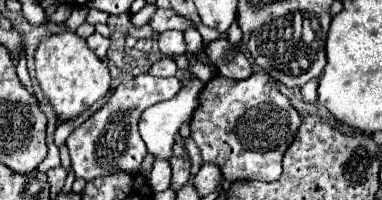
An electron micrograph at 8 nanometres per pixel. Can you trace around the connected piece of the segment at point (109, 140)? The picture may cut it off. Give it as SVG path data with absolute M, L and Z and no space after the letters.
M149 73L133 77L129 81L121 81L113 97L67 137L67 147L69 147L75 177L91 181L95 177L111 175L117 171L137 173L141 169L143 157L147 155L145 143L137 131L139 117L147 107L175 97L179 87L181 81L177 77L163 79L163 77L153 77Z

